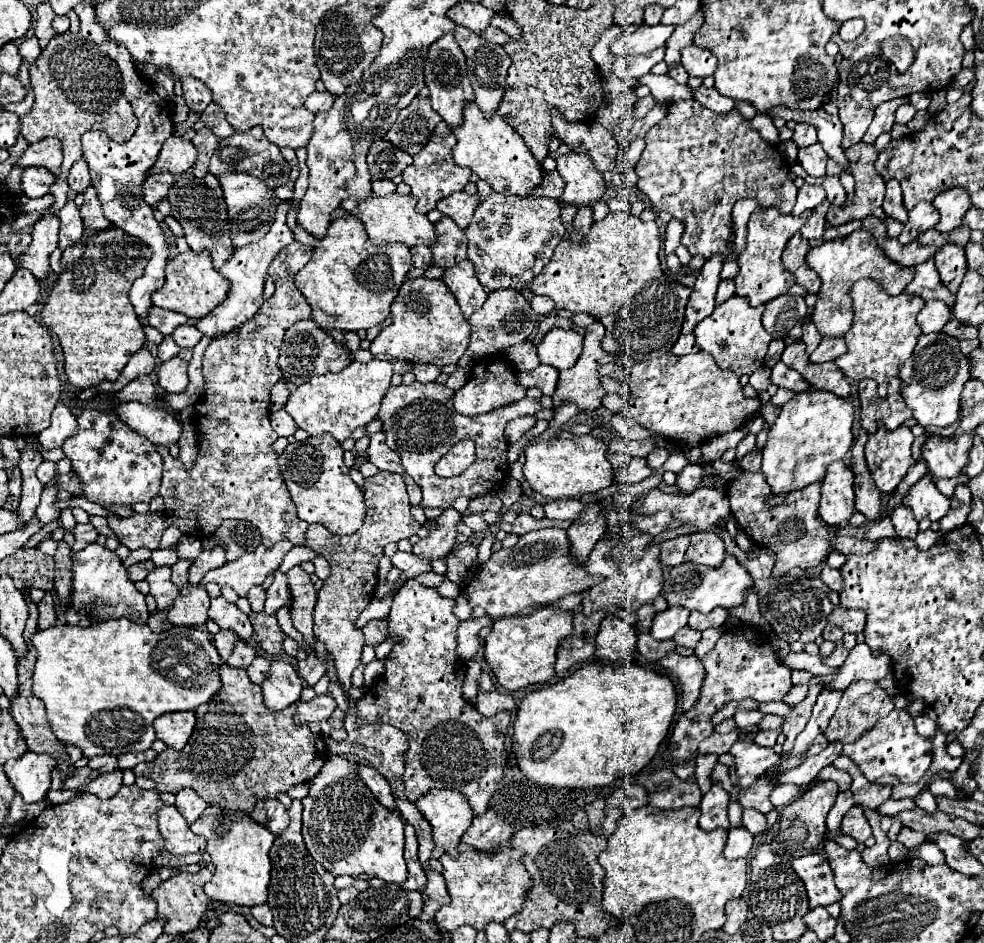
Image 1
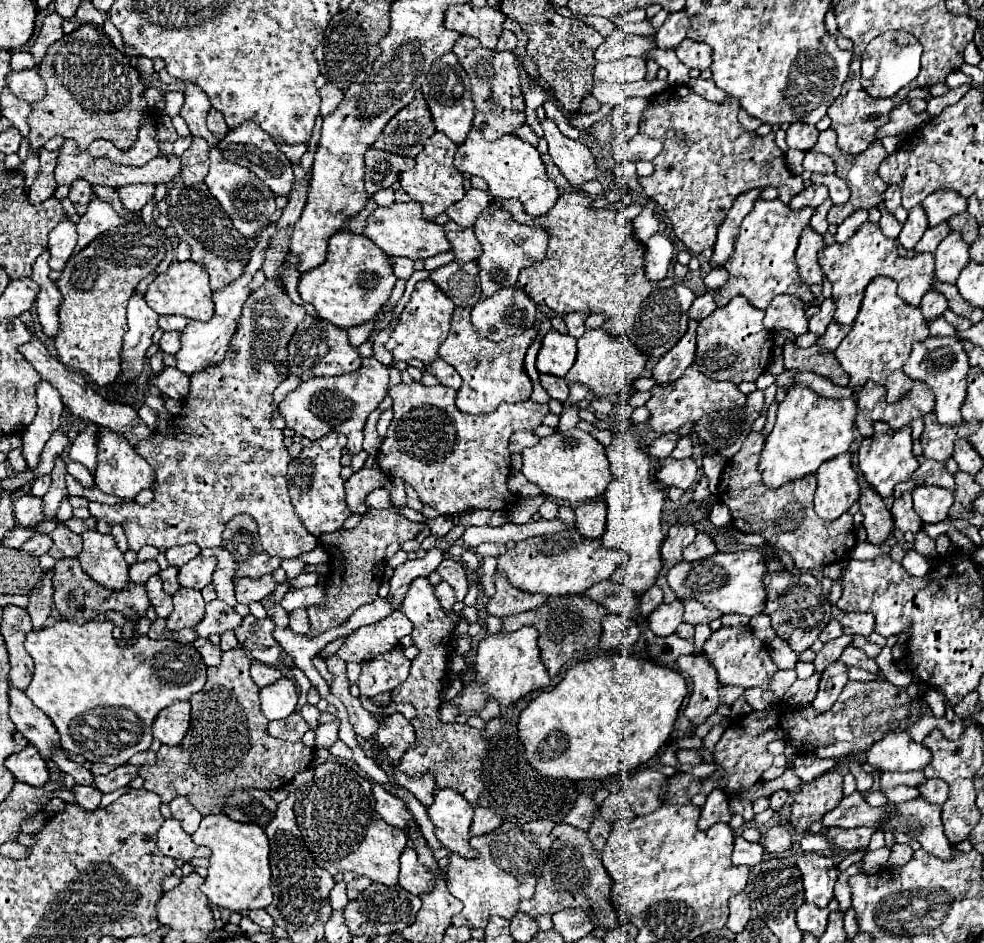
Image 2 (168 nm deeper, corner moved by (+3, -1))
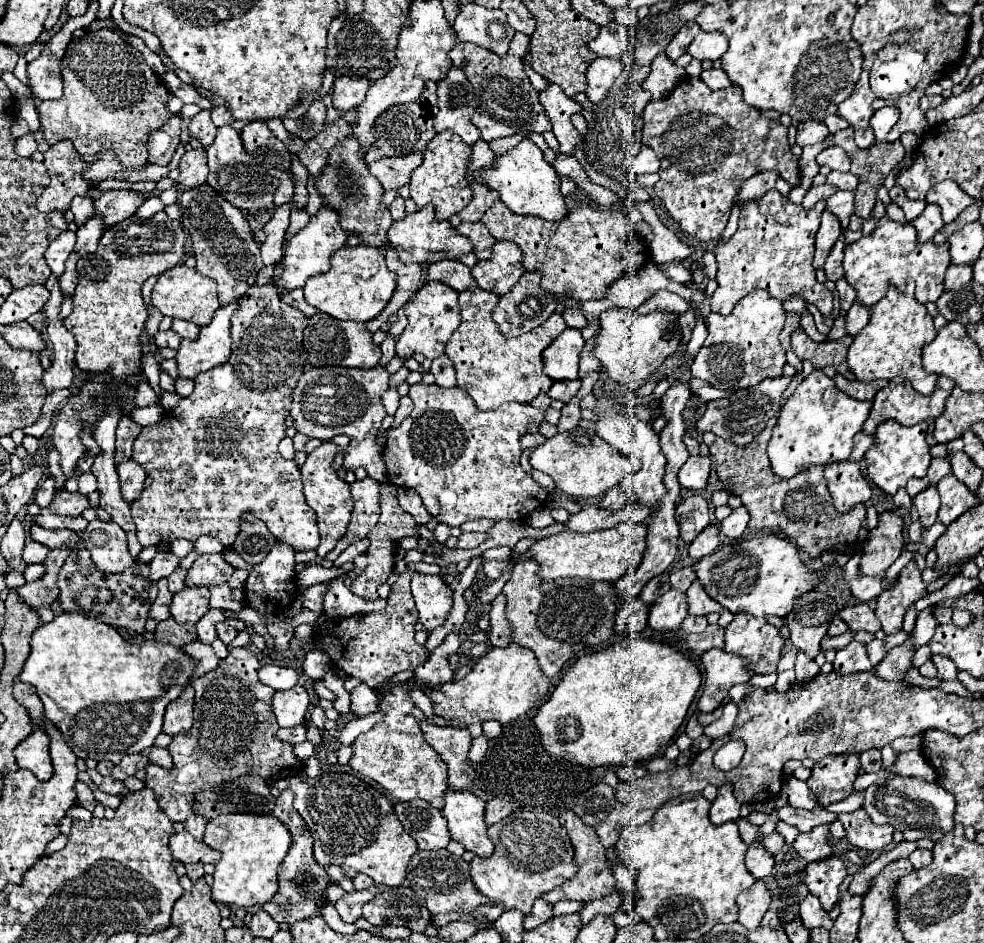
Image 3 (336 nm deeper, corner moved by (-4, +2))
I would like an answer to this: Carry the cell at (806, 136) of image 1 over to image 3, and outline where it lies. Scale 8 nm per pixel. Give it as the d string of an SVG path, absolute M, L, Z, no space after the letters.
M808 121L808 123L798 123L798 135L796 135L796 143L800 147L806 145L814 145L822 139L828 137L828 127L822 121Z

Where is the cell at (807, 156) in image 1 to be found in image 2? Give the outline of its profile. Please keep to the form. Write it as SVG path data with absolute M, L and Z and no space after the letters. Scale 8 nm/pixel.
M805 152L805 160L803 160L803 170L807 172L819 172L819 174L833 174L833 160L825 154L817 154L817 152Z

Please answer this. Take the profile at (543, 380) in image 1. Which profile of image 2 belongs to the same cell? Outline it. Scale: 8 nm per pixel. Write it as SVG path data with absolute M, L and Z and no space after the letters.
M539 374L541 386L547 390L547 394L559 402L565 402L569 396L569 386L563 382L563 378L549 376L549 374Z

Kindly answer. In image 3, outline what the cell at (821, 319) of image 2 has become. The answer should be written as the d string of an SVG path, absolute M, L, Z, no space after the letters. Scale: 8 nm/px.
M842 277L842 279L836 281L836 289L838 289L838 293L840 293L840 303L842 303L840 315L846 315L846 311L850 309L850 305L852 305L854 299L856 299L856 289L846 281L846 277Z

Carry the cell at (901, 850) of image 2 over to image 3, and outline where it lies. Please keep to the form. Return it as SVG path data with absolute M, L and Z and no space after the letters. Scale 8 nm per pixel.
M916 849L916 851L910 855L910 861L912 861L914 869L926 867L926 865L932 863L932 851L928 851L928 849Z

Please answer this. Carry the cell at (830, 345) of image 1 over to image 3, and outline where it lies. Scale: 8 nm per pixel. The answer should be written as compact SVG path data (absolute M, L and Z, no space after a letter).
M854 301L854 305L850 307L850 311L848 311L848 315L846 315L846 331L848 331L848 335L860 333L860 329L868 325L870 313L872 313L870 307L862 305L860 301Z

